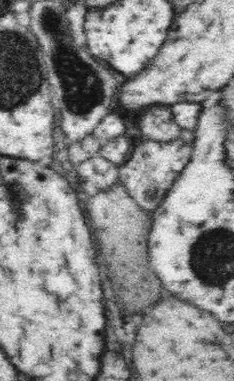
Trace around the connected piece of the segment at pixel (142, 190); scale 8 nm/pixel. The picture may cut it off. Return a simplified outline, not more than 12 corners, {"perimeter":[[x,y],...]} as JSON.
{"perimeter":[[176,137],[132,142],[118,165],[128,196],[151,214],[190,161]]}

